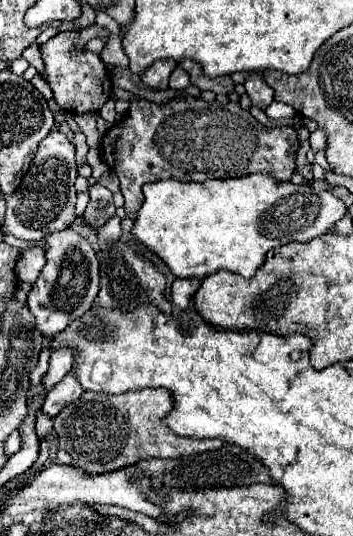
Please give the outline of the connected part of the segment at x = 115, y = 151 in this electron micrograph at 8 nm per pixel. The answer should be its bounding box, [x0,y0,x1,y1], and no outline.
[102,96,300,218]

